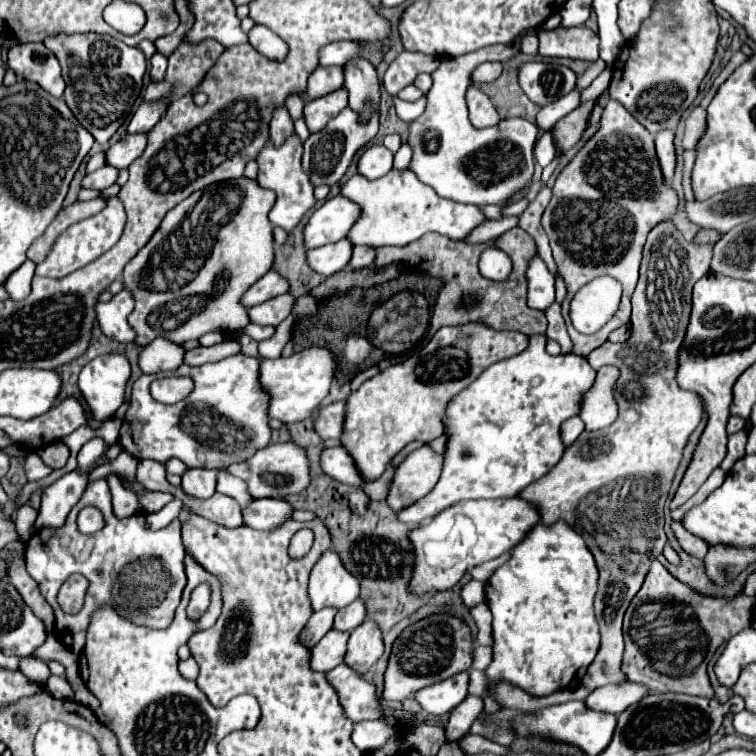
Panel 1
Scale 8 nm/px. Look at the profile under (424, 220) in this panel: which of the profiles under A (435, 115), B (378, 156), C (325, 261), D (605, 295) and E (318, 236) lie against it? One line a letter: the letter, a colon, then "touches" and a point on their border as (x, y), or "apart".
A: touches (436, 191)
B: touches (377, 178)
C: touches (350, 240)
D: apart
E: touches (358, 217)

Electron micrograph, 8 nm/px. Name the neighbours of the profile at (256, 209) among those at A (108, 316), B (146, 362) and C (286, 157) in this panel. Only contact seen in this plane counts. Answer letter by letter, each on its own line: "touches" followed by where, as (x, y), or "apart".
A: touches (131, 312)
B: touches (166, 338)
C: touches (273, 204)

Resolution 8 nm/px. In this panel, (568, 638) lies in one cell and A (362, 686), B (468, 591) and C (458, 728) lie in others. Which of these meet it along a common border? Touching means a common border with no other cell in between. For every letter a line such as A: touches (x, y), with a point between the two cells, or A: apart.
A: apart
B: touches (485, 592)
C: touches (483, 706)

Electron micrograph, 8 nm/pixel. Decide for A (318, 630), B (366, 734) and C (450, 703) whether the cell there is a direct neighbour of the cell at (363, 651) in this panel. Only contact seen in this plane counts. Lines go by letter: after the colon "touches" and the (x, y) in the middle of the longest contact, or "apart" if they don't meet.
A: apart
B: apart
C: apart

